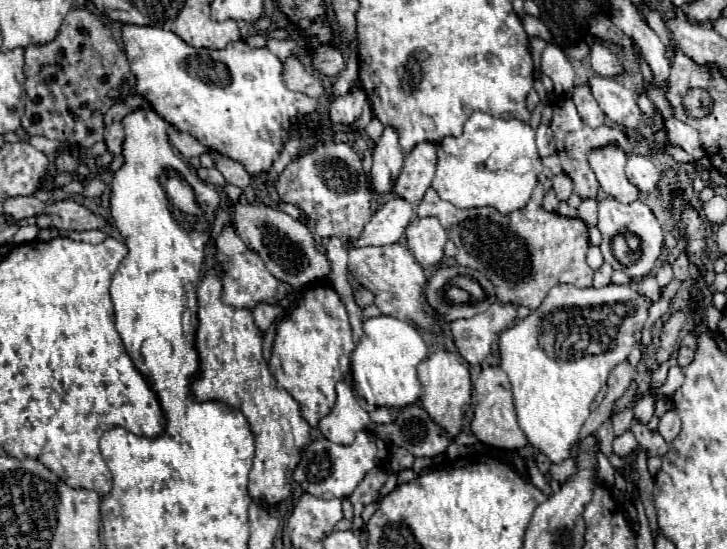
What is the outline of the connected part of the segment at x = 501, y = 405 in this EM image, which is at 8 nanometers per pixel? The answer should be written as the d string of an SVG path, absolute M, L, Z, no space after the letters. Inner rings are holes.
M482 366L482 372L480 372L478 380L474 382L474 400L478 400L478 402L474 406L472 434L480 442L494 446L494 448L502 448L502 450L518 450L518 448L526 446L528 440L516 422L510 380L500 366Z

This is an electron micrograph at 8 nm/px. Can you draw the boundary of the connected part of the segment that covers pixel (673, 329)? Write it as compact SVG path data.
M676 312L670 316L670 320L664 324L662 328L662 336L660 336L660 342L662 342L662 350L658 354L658 364L662 364L664 360L668 360L672 356L672 352L676 350L676 344L678 344L678 336L680 336L680 330L686 322L686 312Z

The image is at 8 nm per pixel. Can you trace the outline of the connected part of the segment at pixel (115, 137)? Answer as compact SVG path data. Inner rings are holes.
M114 122L114 124L106 126L104 142L106 142L106 148L112 156L118 156L122 152L122 140L124 140L124 128L122 128L120 122Z

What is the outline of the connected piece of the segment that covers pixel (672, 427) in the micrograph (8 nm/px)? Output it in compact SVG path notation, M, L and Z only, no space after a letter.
M668 410L662 418L660 418L660 424L658 424L658 432L662 434L662 438L666 442L672 442L678 432L680 432L680 420L678 420L678 414L674 410Z

